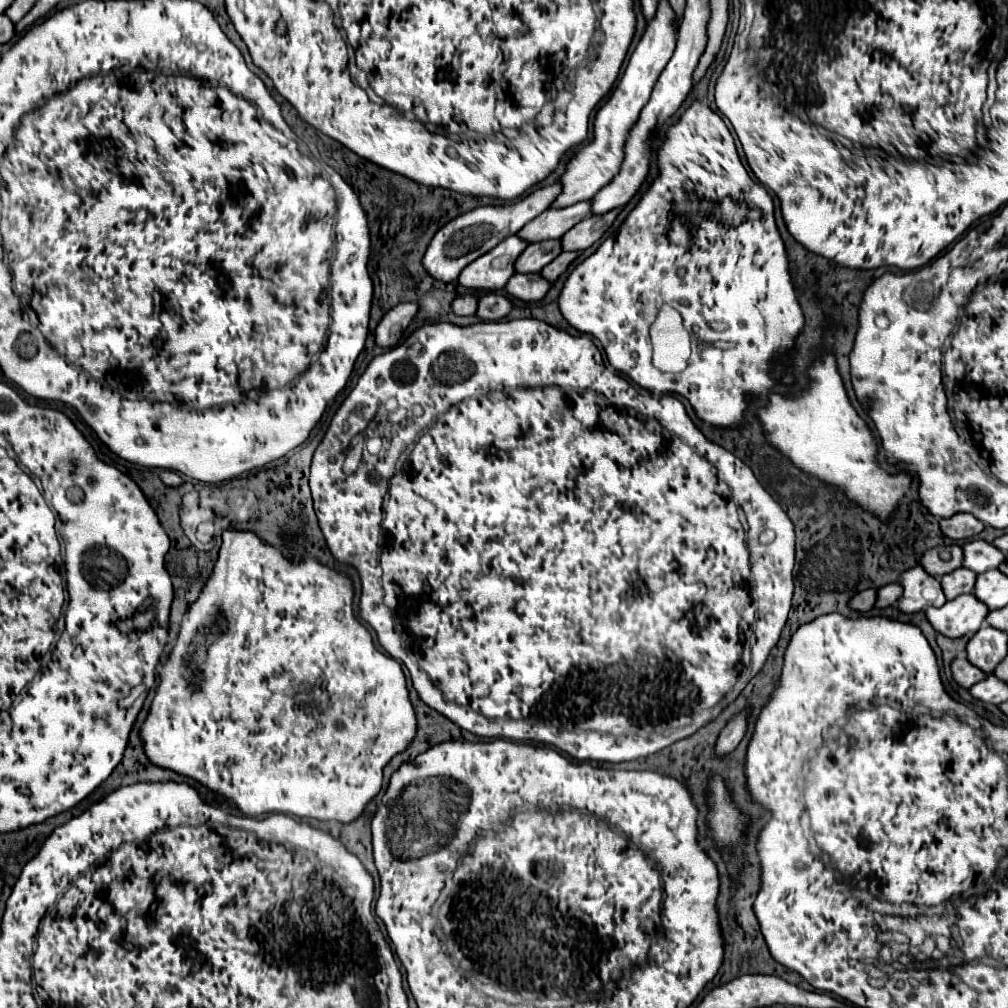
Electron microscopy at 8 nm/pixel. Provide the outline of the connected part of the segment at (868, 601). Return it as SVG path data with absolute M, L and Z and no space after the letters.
M868 589L868 591L862 591L858 595L854 595L854 599L850 599L850 609L852 611L858 611L858 613L868 613L872 609L876 601L876 591L874 589Z

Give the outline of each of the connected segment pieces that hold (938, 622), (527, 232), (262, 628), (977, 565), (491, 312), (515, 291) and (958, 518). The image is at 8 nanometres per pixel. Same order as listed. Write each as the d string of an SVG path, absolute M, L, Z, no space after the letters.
M960 595L952 601L946 601L942 607L928 607L924 613L936 633L958 639L980 629L984 617L988 615L988 607L974 595Z
M582 201L570 207L562 209L548 209L540 213L532 223L524 225L518 231L518 237L522 237L528 243L540 243L548 239L560 239L568 229L572 229L578 221L590 215L590 203Z
M224 531L214 569L206 579L198 599L188 605L188 611L182 617L178 641L160 671L160 685L156 687L148 717L140 725L142 749L148 761L198 781L214 793L216 803L234 805L244 815L258 817L262 813L290 813L296 817L338 823L352 823L358 819L366 805L378 795L384 767L414 739L417 720L400 663L374 647L370 631L356 621L352 603L354 583L346 573L332 571L318 559L300 559L300 563L292 563L292 559L284 559L280 553L276 555L276 549L272 549L270 543L264 543L252 531Z
M974 539L974 541L964 543L962 551L964 551L964 565L962 567L970 569L978 575L988 569L996 569L1004 561L1004 555L992 543L986 543L982 539Z
M490 293L490 295L484 295L478 299L478 311L476 315L484 321L500 321L508 315L510 311L510 301L502 295L496 295L496 293Z
M514 273L504 291L522 301L540 301L550 289L550 283L538 273Z
M958 513L958 515L950 517L950 519L940 519L940 531L946 537L954 539L954 541L970 539L970 537L978 535L982 529L984 529L984 525L976 517L972 517L968 513Z

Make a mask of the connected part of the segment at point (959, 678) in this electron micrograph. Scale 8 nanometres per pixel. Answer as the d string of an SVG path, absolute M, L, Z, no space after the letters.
M964 655L956 657L950 667L952 667L954 681L964 689L970 689L974 683L978 683L978 681L982 681L986 677L986 673L980 671L978 667L972 667L972 663L968 663L968 659Z

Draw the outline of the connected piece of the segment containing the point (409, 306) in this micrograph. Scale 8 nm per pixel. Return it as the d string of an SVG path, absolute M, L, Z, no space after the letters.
M402 303L390 309L376 327L376 345L394 347L400 341L404 329L408 327L410 319L416 315L416 311L418 311L416 303Z

